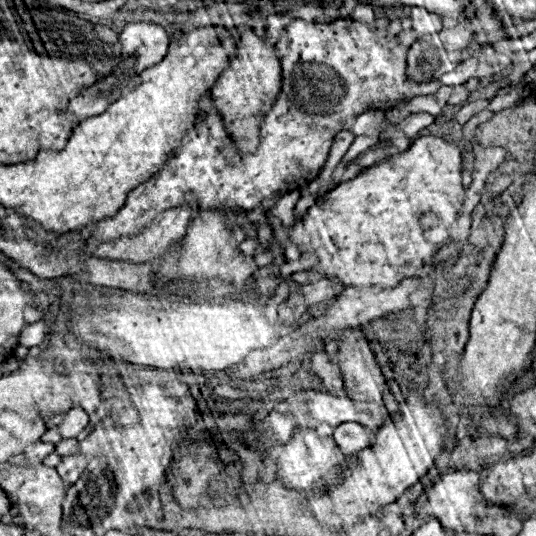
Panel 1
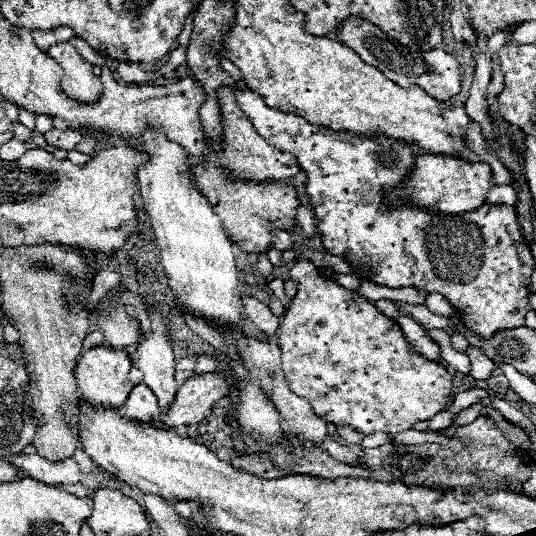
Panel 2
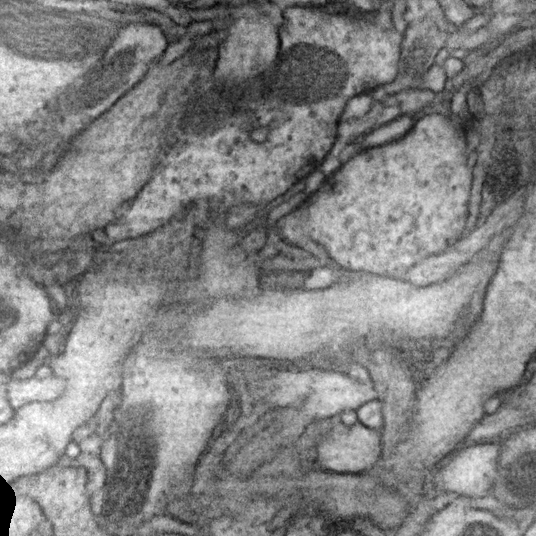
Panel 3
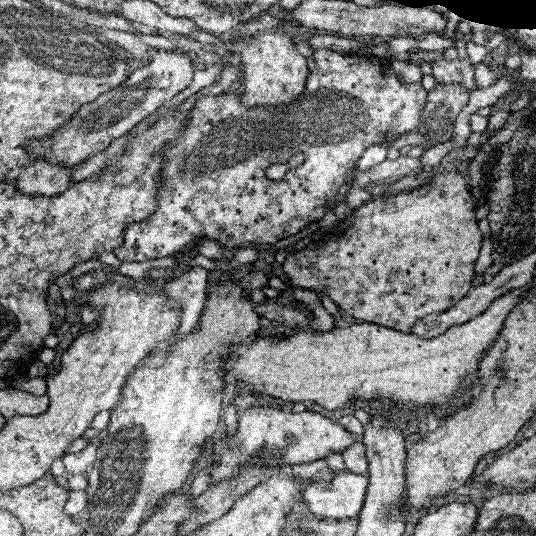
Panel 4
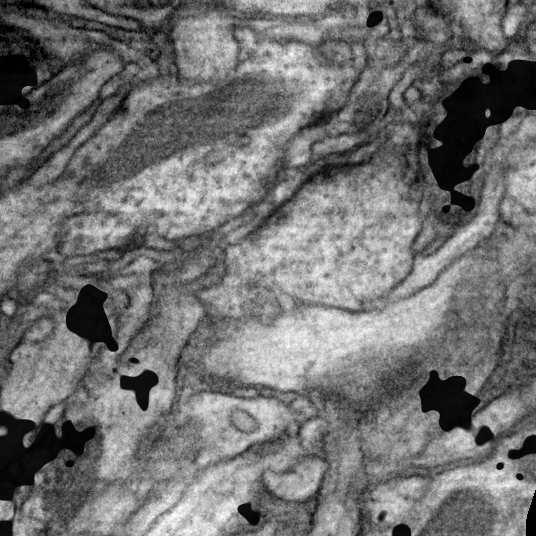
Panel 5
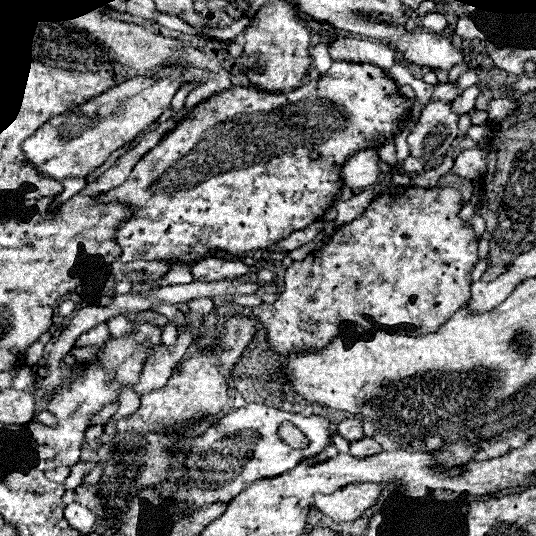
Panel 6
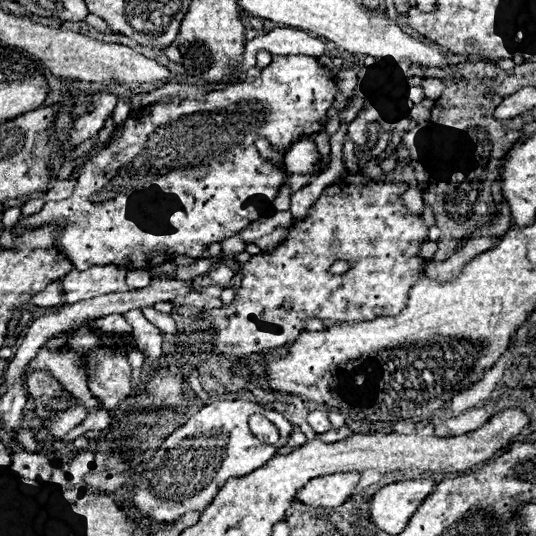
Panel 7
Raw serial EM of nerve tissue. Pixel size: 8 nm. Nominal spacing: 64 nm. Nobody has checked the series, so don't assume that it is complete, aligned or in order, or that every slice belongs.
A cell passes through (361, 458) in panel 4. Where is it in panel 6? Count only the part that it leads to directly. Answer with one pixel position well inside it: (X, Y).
(366, 447)

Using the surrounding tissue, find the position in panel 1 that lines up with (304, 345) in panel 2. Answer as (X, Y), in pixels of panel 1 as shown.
(351, 263)

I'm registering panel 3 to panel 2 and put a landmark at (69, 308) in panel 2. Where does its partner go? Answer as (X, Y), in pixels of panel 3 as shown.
(265, 460)

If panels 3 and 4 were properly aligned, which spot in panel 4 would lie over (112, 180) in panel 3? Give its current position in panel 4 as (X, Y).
(125, 202)

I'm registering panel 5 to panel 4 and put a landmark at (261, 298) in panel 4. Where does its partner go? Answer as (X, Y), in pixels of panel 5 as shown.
(207, 284)

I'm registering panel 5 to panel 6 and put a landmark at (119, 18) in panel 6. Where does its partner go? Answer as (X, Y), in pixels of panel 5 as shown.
(43, 14)

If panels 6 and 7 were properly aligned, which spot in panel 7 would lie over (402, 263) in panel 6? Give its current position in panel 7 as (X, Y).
(357, 248)

